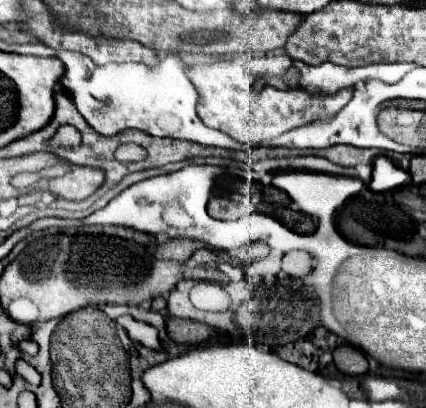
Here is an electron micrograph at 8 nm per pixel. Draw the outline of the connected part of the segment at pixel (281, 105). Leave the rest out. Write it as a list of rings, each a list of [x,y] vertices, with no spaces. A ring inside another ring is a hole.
[[[216,61],[212,65],[192,65],[188,77],[200,93],[198,117],[212,129],[218,129],[232,139],[246,143],[250,147],[260,147],[262,143],[302,125],[318,119],[332,119],[352,97],[350,89],[342,89],[336,95],[310,95],[302,89],[276,89],[266,85],[260,93],[252,91],[252,75],[242,61]]]

